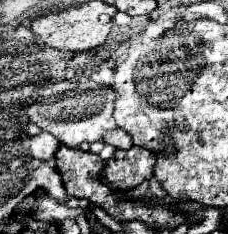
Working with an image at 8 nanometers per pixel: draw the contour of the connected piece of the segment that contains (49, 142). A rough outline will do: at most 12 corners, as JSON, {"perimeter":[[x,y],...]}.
{"perimeter":[[47,132],[29,140],[29,154],[37,160],[55,158],[59,142]]}

